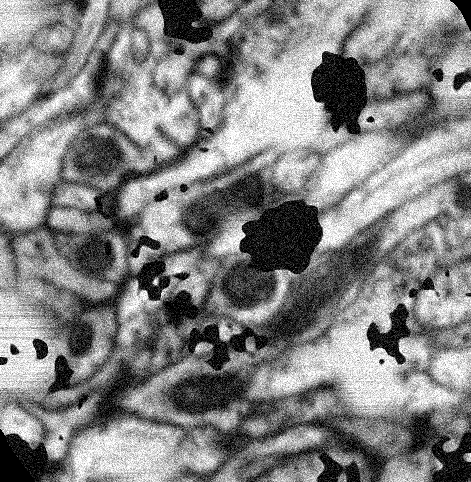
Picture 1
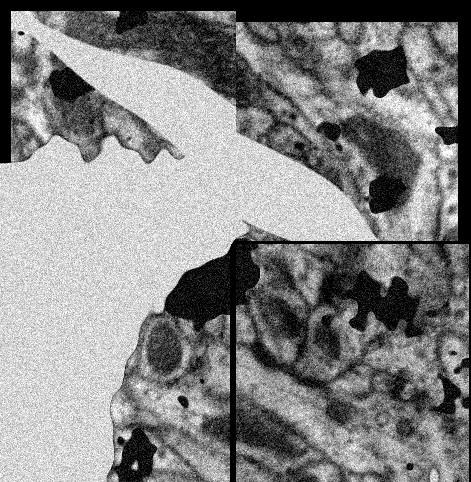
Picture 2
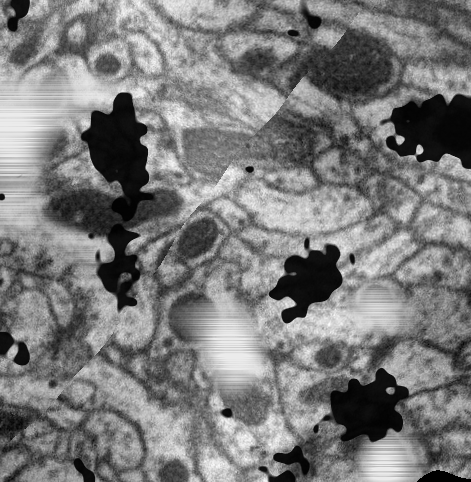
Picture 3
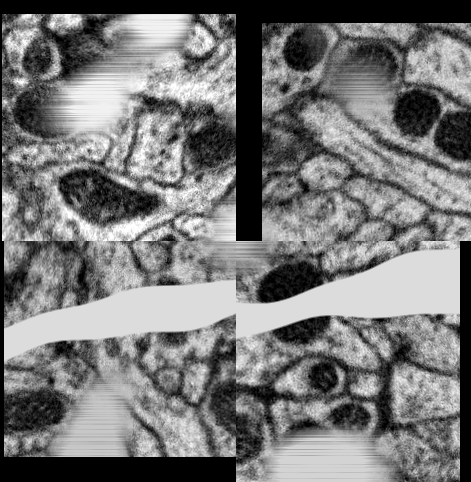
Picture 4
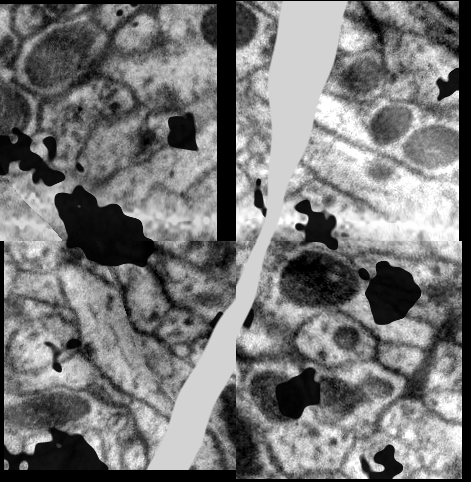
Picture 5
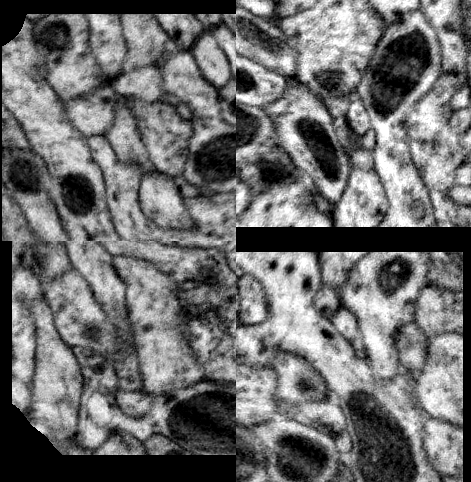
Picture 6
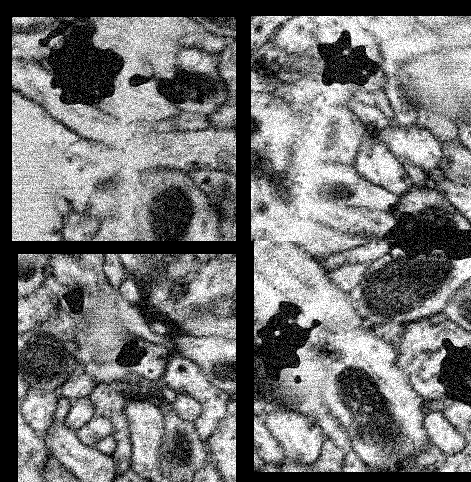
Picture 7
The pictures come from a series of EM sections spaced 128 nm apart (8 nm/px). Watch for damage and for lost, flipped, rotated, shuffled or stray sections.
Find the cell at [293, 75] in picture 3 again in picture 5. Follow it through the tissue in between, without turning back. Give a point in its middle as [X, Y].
[361, 76]

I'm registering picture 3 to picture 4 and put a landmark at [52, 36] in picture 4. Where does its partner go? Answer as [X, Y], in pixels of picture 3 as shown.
[63, 65]

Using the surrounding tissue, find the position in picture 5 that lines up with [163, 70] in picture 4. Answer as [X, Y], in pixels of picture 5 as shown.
[105, 55]

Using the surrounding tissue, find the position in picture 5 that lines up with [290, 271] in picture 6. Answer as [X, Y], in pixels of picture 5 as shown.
[175, 244]

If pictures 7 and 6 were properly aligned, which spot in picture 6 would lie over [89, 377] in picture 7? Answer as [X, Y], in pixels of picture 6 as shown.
[432, 200]

